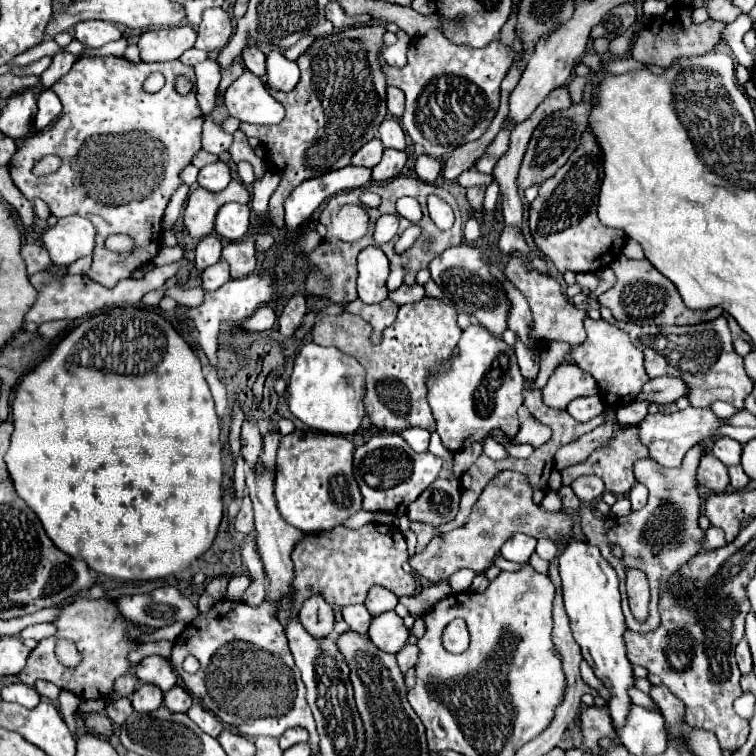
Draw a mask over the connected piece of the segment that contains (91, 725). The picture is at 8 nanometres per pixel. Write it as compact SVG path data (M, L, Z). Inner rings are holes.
M88 713L88 715L84 715L84 721L92 733L96 733L104 739L108 739L112 735L112 721L102 713Z

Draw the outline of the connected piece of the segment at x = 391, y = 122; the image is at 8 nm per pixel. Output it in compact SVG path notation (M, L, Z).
M386 117L386 121L380 125L380 139L388 149L398 149L398 151L406 149L406 135L394 117Z

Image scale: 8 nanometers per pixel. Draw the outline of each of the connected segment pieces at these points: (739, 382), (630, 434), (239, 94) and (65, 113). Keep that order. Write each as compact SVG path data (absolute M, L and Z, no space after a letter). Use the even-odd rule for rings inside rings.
M602 307L602 317L608 323L618 325L626 333L630 333L632 343L644 351L644 367L650 379L660 377L662 373L672 373L674 377L684 377L688 381L690 393L688 399L694 407L704 407L714 401L732 403L738 410L744 409L744 399L752 391L752 379L744 371L742 357L732 347L730 329L724 317L718 317L708 323L698 323L692 327L656 327L656 325L636 325L618 321L612 317L612 311Z
M626 429L622 433L618 433L612 443L596 453L592 453L592 457L588 457L588 461L584 461L582 465L574 465L574 467L568 467L562 471L562 485L569 486L574 479L582 477L582 475L596 475L604 481L606 485L606 491L614 493L614 495L626 495L632 487L634 487L634 473L632 473L632 465L638 461L638 459L644 459L648 457L648 451L644 449L644 445L640 443L638 439L638 433L636 429Z
M244 71L224 93L232 117L252 125L276 125L284 119L284 107L268 93L264 81Z
M82 57L74 63L68 75L64 75L52 91L62 101L62 115L44 131L34 133L32 137L20 143L20 149L14 153L10 161L10 175L14 185L22 191L28 201L42 199L48 203L54 217L64 215L80 215L90 219L98 229L98 245L94 249L94 263L90 267L88 277L104 287L114 287L116 281L128 279L130 273L148 261L154 259L158 249L162 247L162 215L172 197L172 193L184 185L180 179L182 169L196 157L200 151L200 135L204 115L200 117L200 107L196 101L196 85L188 95L180 95L176 91L176 79L184 75L194 81L194 69L180 65L178 61L166 63L130 63L124 57ZM154 71L160 71L166 77L166 85L158 93L146 93L142 83ZM46 155L58 155L62 165L58 171L36 177L32 175L34 163L38 163ZM108 235L128 235L134 241L134 249L130 253L114 253L106 249L102 243Z

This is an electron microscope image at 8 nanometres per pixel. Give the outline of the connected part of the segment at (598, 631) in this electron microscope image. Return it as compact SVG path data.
M584 541L570 543L558 555L558 567L560 567L560 577L562 577L564 607L570 617L574 639L582 649L582 657L588 661L596 677L608 689L610 693L608 713L612 717L614 729L620 729L624 727L626 717L632 707L628 689L634 687L634 673L632 673L632 663L626 657L626 645L624 645L626 623L624 623L624 615L620 609L620 591L618 591L616 571L600 555L596 547Z

